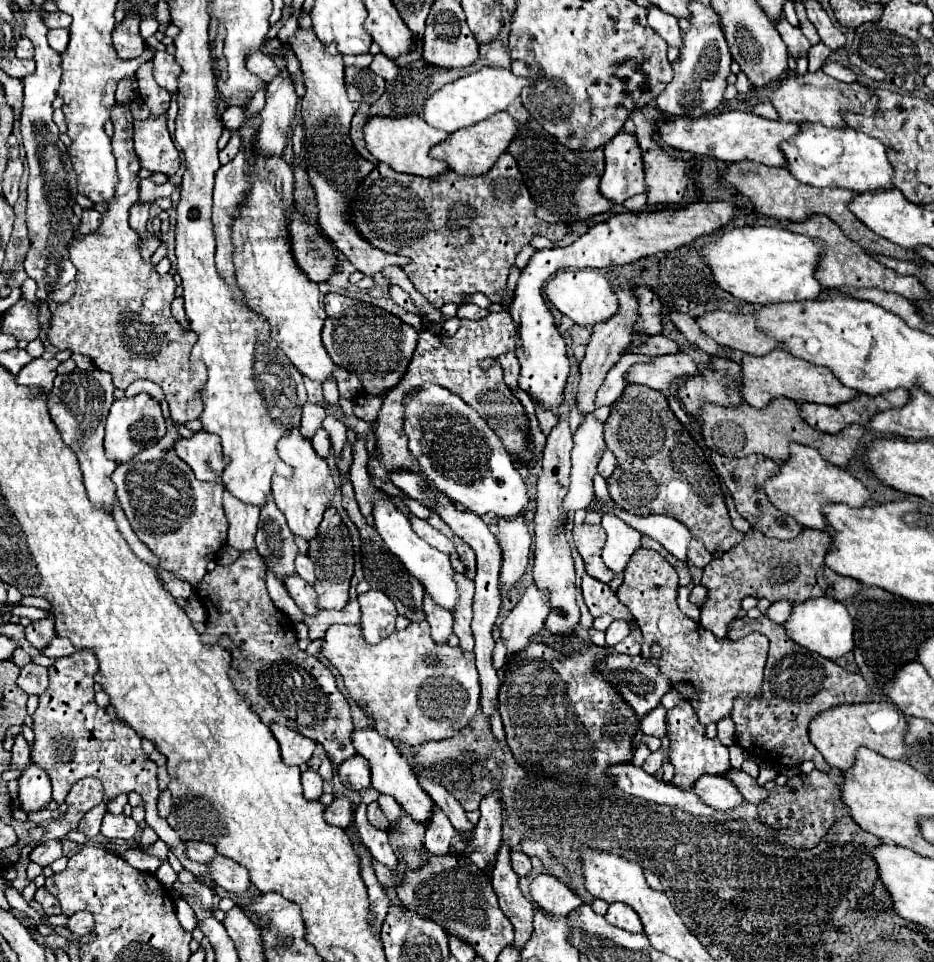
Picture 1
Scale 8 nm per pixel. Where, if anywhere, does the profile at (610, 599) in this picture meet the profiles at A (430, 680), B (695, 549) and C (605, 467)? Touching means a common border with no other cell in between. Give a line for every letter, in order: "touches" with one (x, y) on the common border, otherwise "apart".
A: apart
B: apart
C: apart

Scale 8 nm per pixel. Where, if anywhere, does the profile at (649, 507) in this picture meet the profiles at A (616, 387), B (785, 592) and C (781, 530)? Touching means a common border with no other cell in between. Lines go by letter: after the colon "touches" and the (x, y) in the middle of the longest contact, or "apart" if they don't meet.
A: touches (619, 396)
B: touches (735, 545)
C: touches (716, 473)

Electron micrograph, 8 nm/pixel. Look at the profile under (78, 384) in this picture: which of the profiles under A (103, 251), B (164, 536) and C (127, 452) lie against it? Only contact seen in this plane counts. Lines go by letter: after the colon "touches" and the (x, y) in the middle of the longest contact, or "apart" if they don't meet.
A: touches (109, 373)
B: touches (113, 482)
C: touches (104, 435)

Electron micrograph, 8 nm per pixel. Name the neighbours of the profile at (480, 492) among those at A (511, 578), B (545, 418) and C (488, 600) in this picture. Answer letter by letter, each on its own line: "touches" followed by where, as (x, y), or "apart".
A: touches (513, 516)
B: apart
C: touches (443, 493)

